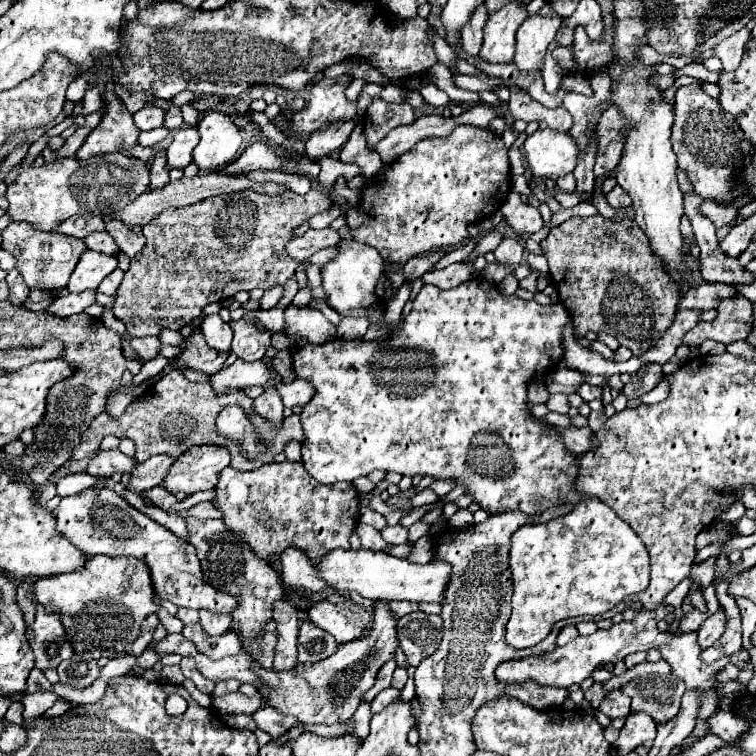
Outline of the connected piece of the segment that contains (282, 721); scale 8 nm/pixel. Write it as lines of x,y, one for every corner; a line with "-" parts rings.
262,707
254,713
254,721
258,723
258,727
262,731
266,731
270,737
280,737
284,733
288,733
294,727
302,727
302,721
294,719
294,717
286,717
280,711
272,709
272,707

